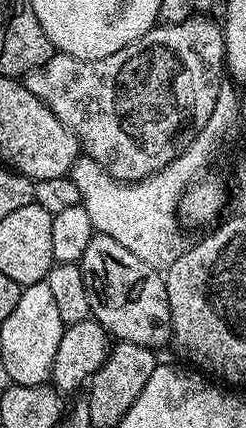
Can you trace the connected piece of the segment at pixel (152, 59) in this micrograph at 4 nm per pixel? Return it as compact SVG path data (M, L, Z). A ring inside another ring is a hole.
M190 16L177 25L157 24L156 28L151 29L146 35L142 35L142 39L122 47L122 51L114 51L114 55L106 55L106 59L85 61L59 51L53 52L52 57L46 59L46 63L42 63L36 69L31 69L24 74L22 84L26 87L26 91L30 91L30 95L34 95L39 101L46 103L46 107L50 107L50 111L54 111L54 115L58 115L58 119L79 141L81 150L90 159L96 160L110 176L126 182L142 181L148 176L154 176L156 172L162 171L164 167L173 163L174 159L190 147L191 141L199 135L199 132L206 126L207 120L210 119L211 112L214 111L218 99L220 85L226 81L224 30L221 22L217 18L215 21L212 17L200 16Z

